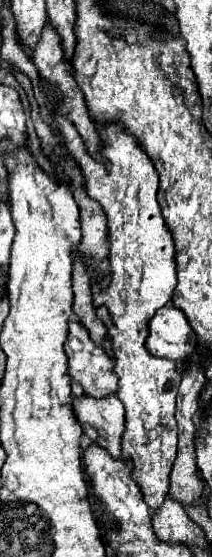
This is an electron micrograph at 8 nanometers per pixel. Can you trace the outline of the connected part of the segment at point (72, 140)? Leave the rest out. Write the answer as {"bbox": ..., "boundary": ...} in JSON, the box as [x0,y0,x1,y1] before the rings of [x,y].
{"bbox":[31,109,181,509],"boundary":[[[31,109],[31,119],[35,123],[35,131],[41,139],[43,151],[51,157],[51,161],[57,163],[55,155],[53,155],[53,147],[59,141],[65,141],[69,153],[75,157],[75,161],[81,165],[83,177],[85,177],[85,187],[89,197],[93,197],[95,201],[101,203],[107,221],[109,221],[109,259],[103,261],[101,265],[93,265],[93,273],[101,275],[101,273],[111,273],[111,285],[107,287],[107,291],[99,291],[95,295],[97,305],[107,305],[111,319],[113,319],[113,327],[109,329],[109,335],[113,337],[113,355],[115,355],[115,373],[119,377],[119,391],[117,397],[121,399],[121,403],[125,405],[125,433],[121,439],[121,457],[131,465],[131,475],[135,477],[137,485],[141,487],[143,495],[145,495],[145,503],[151,509],[157,509],[157,505],[161,505],[161,501],[165,499],[167,491],[169,491],[169,469],[175,461],[175,453],[177,453],[177,423],[175,423],[175,397],[177,397],[177,389],[181,383],[181,371],[179,365],[175,361],[169,359],[155,359],[153,355],[149,355],[149,351],[145,349],[145,341],[148,335],[149,317],[153,317],[153,313],[163,307],[167,301],[171,301],[173,289],[175,289],[175,247],[173,247],[173,239],[171,233],[165,225],[165,219],[161,215],[161,209],[157,207],[157,189],[159,189],[159,175],[151,163],[151,159],[143,153],[143,149],[137,145],[137,139],[129,133],[125,133],[121,127],[117,125],[107,125],[107,127],[97,127],[101,139],[103,139],[103,157],[109,161],[109,167],[105,167],[105,163],[95,161],[93,157],[89,157],[87,147],[83,143],[83,139],[79,137],[77,129],[73,127],[73,123],[57,113],[51,113],[55,125],[59,127],[61,137],[55,137],[49,129],[49,125],[43,123],[43,119],[39,117],[39,109]]]}

